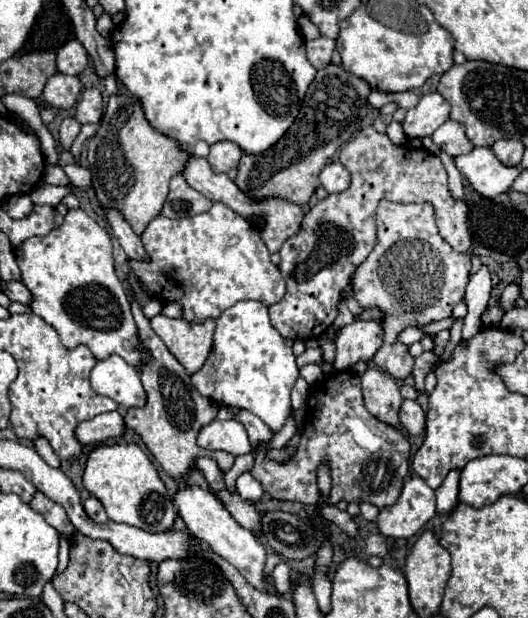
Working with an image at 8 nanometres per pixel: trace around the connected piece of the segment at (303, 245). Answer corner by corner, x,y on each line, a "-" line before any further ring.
366,127
358,133
356,139
344,145
340,153
340,163
350,171
352,183
344,193
328,195
324,201
318,201
308,217
304,219
304,225
298,235
290,237
284,247
280,249
280,273
286,277
286,295
268,307
270,323
276,327
276,331
284,339
318,339
336,319
338,313
338,299
344,295
344,289
350,283
350,277
354,275
356,267
368,257
368,253
376,245
376,207
380,199
390,199
398,203
424,203
430,201
436,209
436,225
440,229
440,235
456,249
466,251
470,249
470,231
466,225
466,205
462,201
456,201
448,191
448,175
442,165
442,161
424,151
424,149
410,149
410,147
398,147
394,145
384,133
378,133
374,127

